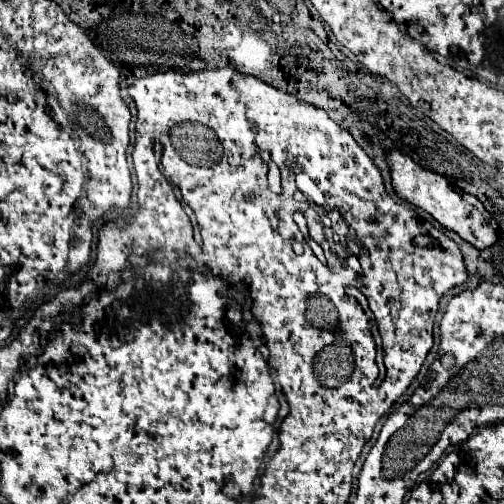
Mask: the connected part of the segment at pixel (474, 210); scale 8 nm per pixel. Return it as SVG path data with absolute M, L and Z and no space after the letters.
M389 151L389 171L391 171L391 183L393 191L407 203L427 211L433 215L435 221L439 221L443 227L455 231L459 237L469 241L477 249L491 247L497 241L499 229L491 213L477 201L473 195L457 189L453 183L449 183L443 175L437 175L409 159L409 155L401 155L399 151Z

